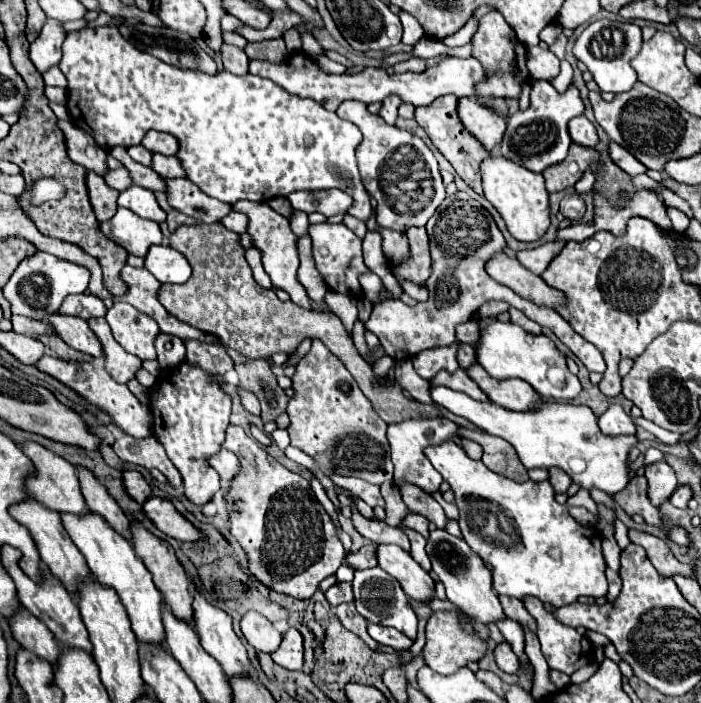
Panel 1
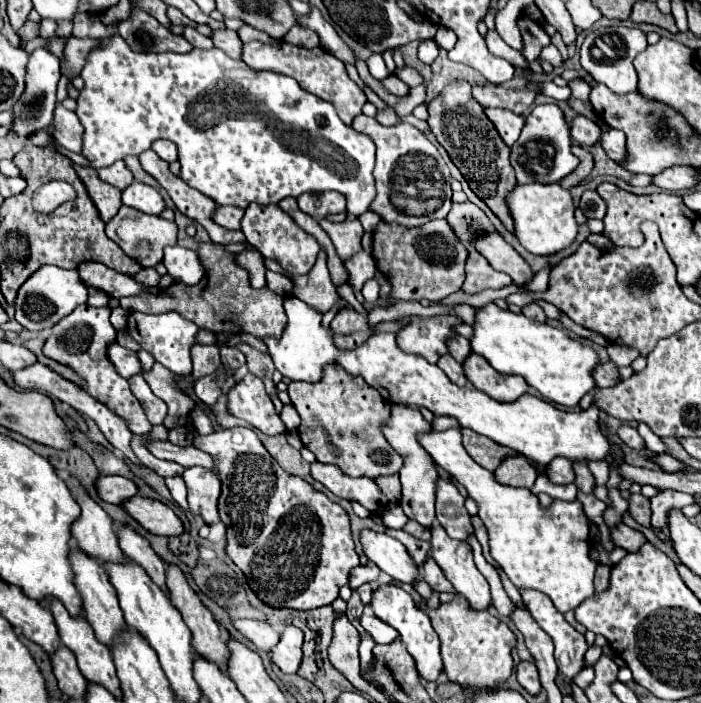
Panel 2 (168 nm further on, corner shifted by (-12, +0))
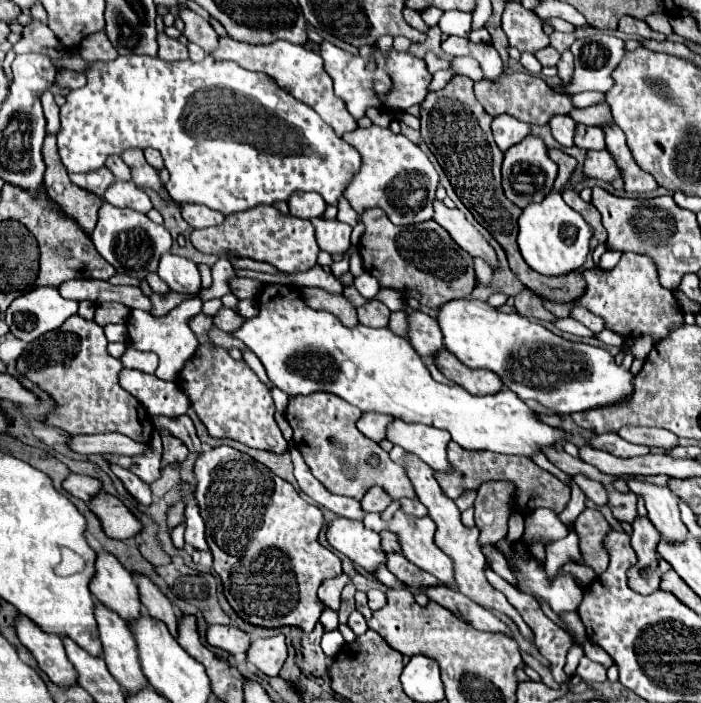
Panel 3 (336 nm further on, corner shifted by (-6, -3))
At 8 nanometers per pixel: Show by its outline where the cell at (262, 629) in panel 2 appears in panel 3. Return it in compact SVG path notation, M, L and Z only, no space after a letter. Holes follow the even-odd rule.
M210 625L206 629L206 643L210 647L222 649L228 655L238 655L246 653L250 647L250 637L232 625Z

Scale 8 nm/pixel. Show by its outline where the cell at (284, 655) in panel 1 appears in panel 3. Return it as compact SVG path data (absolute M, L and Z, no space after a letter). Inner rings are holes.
M276 635L270 639L256 639L250 643L246 651L246 661L252 663L258 671L268 677L276 677L286 661L286 643L284 635Z

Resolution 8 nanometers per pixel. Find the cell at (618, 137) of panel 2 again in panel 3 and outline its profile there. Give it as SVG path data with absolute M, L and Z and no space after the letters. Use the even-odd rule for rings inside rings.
M578 125L574 133L574 145L580 149L604 149L604 133L598 127Z

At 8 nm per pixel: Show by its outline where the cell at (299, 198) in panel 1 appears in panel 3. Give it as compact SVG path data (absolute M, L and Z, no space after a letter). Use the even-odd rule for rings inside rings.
M294 193L294 197L290 197L288 201L288 207L290 207L290 215L298 219L314 219L314 217L322 217L326 209L326 201L322 201L318 193Z

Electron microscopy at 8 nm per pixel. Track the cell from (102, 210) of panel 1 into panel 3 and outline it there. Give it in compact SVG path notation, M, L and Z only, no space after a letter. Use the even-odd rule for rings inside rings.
M48 135L44 139L42 155L46 163L46 175L44 175L46 195L50 197L50 201L56 205L60 213L74 219L78 227L90 235L96 225L96 217L98 217L96 213L98 213L98 207L102 205L102 199L70 183L68 171L58 157L56 135Z

